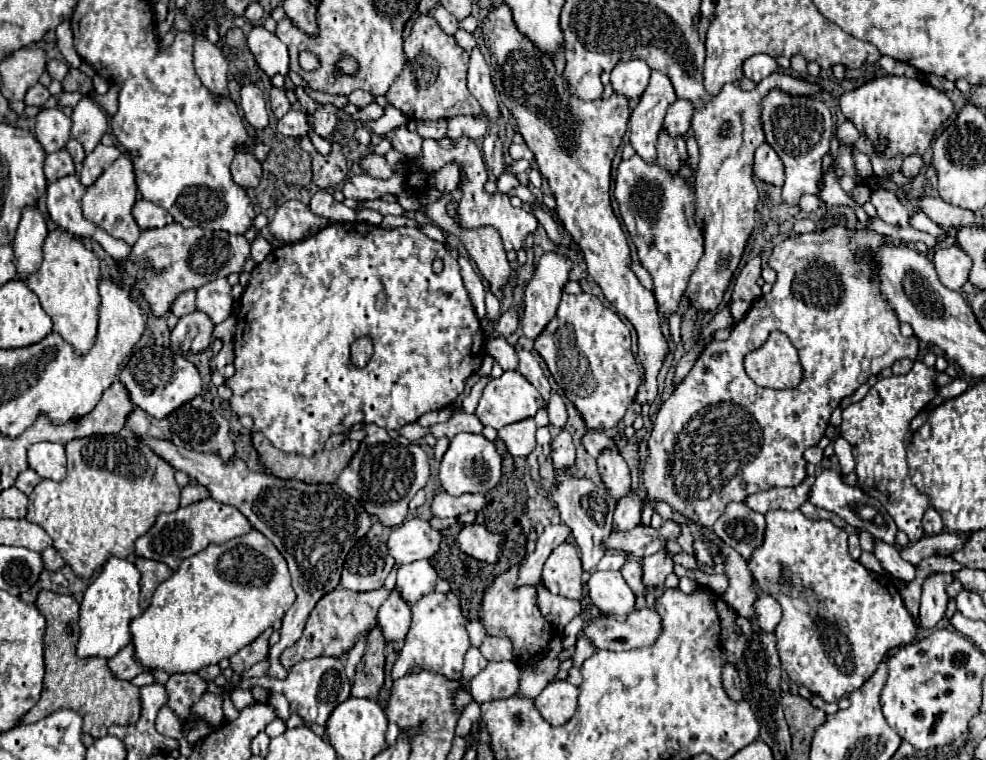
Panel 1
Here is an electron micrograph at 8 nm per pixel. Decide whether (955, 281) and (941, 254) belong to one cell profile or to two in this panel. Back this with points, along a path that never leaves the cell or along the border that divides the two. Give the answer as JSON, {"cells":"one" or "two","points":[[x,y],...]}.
{"cells":"one","points":[[951,281]]}

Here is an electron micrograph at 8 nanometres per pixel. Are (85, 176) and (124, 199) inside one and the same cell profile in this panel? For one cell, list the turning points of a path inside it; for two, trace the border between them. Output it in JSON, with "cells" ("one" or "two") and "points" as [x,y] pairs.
{"cells":"two","points":[[87,188],[91,187],[98,180],[98,177],[116,161],[121,155],[122,150]]}

